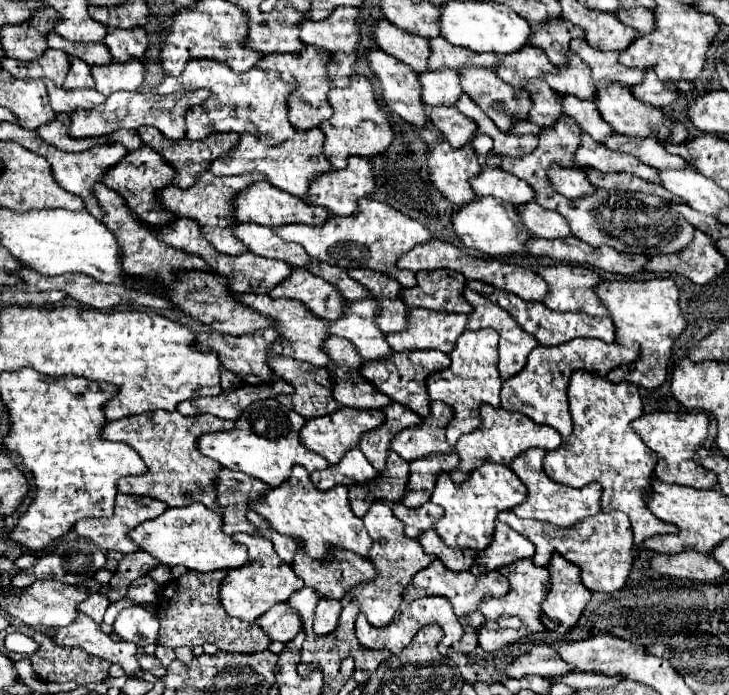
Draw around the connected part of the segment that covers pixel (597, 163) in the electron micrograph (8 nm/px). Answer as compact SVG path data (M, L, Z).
M582 133L580 151L576 153L576 163L580 163L582 167L594 167L602 173L622 173L622 171L626 171L626 173L632 173L632 175L644 179L644 181L660 183L656 169L632 159L630 155L610 151L606 145L596 143L590 135L584 135L584 133Z

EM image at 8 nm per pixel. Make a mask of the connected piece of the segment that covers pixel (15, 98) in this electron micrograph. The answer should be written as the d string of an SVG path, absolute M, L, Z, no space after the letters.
M16 81L12 83L12 111L20 125L26 129L38 129L40 125L56 119L52 107L48 107L48 91L44 81Z

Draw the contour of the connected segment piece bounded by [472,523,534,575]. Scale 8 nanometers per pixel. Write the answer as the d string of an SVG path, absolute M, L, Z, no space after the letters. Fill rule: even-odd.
M496 523L496 535L494 535L494 543L490 543L488 551L484 551L482 557L482 565L472 567L474 575L484 575L490 571L498 571L500 567L506 567L514 561L520 559L532 559L532 543L528 543L528 539L524 539L524 535L512 531L506 527L506 523Z

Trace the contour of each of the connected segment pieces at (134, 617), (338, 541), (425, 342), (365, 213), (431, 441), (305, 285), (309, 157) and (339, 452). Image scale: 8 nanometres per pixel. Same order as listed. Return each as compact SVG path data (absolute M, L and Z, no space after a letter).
M128 607L122 609L120 615L114 621L114 633L122 639L122 641L132 641L138 647L150 645L156 641L158 635L158 619L154 615L150 615L146 609L142 607Z
M294 467L288 483L282 483L280 487L270 489L270 493L264 499L252 501L250 507L252 511L268 519L274 531L290 535L296 541L300 541L304 551L312 559L324 561L334 549L346 549L368 559L368 549L372 547L372 539L368 531L364 529L362 519L356 517L350 509L348 487L340 485L328 491L320 491L314 487L314 483L310 481L310 473L304 467Z
M428 309L408 311L408 329L388 333L386 339L394 351L422 351L436 349L450 355L458 337L466 331L468 315L440 313Z
M360 199L358 211L350 217L334 217L324 223L324 227L276 227L274 229L282 239L300 243L306 253L314 259L320 259L324 263L336 263L344 269L354 267L368 267L376 269L380 273L392 275L402 283L402 287L416 287L416 273L408 269L398 269L396 263L400 255L404 255L408 249L426 243L432 237L432 233L418 221L402 215L400 211L392 209L388 203L380 203L374 199Z
M432 401L432 413L420 427L412 427L412 431L402 431L396 435L392 441L392 451L396 451L408 463L432 453L454 453L454 447L446 443L446 427L450 419L452 407Z
M296 269L296 275L292 275L288 283L280 283L276 291L270 291L270 297L298 299L306 307L312 307L312 313L328 321L340 319L346 307L346 299L332 283L324 281L318 275L312 275L306 269Z
M320 129L298 131L298 137L290 139L288 143L282 143L280 147L244 143L238 149L238 153L228 153L224 159L218 159L216 163L212 163L210 171L214 175L242 175L242 173L250 173L250 171L260 171L266 175L268 183L272 183L274 187L280 187L282 191L288 191L290 195L304 197L308 193L310 181L314 181L318 175L334 171L334 167L322 153L322 145L324 145L324 133Z
M340 407L336 415L326 415L324 419L308 419L304 425L304 431L300 433L302 443L314 451L320 453L324 459L330 461L330 465L338 463L350 449L354 449L360 443L360 437L368 431L378 429L384 423L384 413L382 411L356 411L350 407Z

